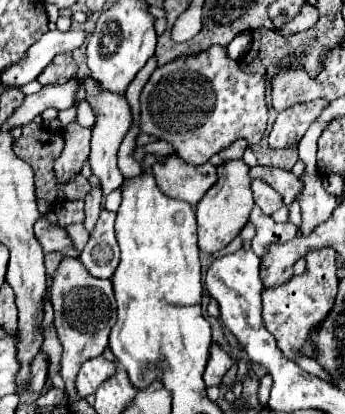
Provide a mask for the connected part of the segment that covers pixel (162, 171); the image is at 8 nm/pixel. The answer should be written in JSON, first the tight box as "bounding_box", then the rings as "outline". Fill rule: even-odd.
{"bounding_box":[152,153,218,207],"outline":[[[176,153],[164,157],[164,161],[156,161],[152,165],[152,173],[166,195],[182,199],[192,207],[196,207],[196,203],[218,179],[214,165],[188,165]]]}

